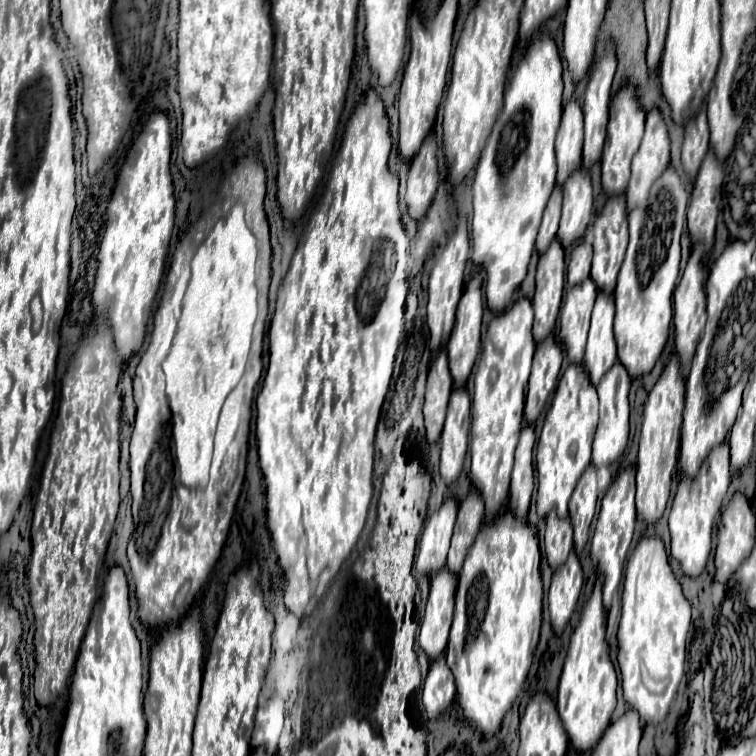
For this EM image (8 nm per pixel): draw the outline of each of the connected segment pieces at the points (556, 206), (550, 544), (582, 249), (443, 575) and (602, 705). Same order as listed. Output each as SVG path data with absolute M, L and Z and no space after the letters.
M557 184L555 190L551 192L551 198L547 202L547 208L543 212L543 220L541 220L541 228L537 234L537 250L539 254L543 254L549 246L549 242L555 238L557 234L557 226L559 226L559 216L561 216L561 186Z
M557 514L545 516L547 530L545 530L545 552L549 566L555 570L565 564L567 554L573 548L573 528L569 518L557 518Z
M583 238L581 244L571 248L569 256L569 266L567 266L567 282L581 284L585 278L589 278L591 270L591 238Z
M447 568L439 570L439 574L431 578L425 618L419 630L419 644L431 660L445 652L453 620L455 588L457 588L457 576L451 574Z
M597 576L593 592L581 608L579 624L571 632L557 692L557 712L563 722L563 728L571 744L583 754L587 754L599 742L601 734L609 726L617 702L617 675L606 642L605 606L601 602L601 584L603 578Z

